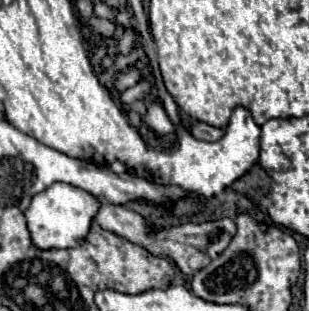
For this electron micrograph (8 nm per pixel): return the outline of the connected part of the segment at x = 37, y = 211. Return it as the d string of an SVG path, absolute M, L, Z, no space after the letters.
M54 183L46 191L34 195L30 207L26 209L28 231L32 235L32 243L38 249L68 249L84 243L92 219L98 213L98 199L88 191L66 183Z

